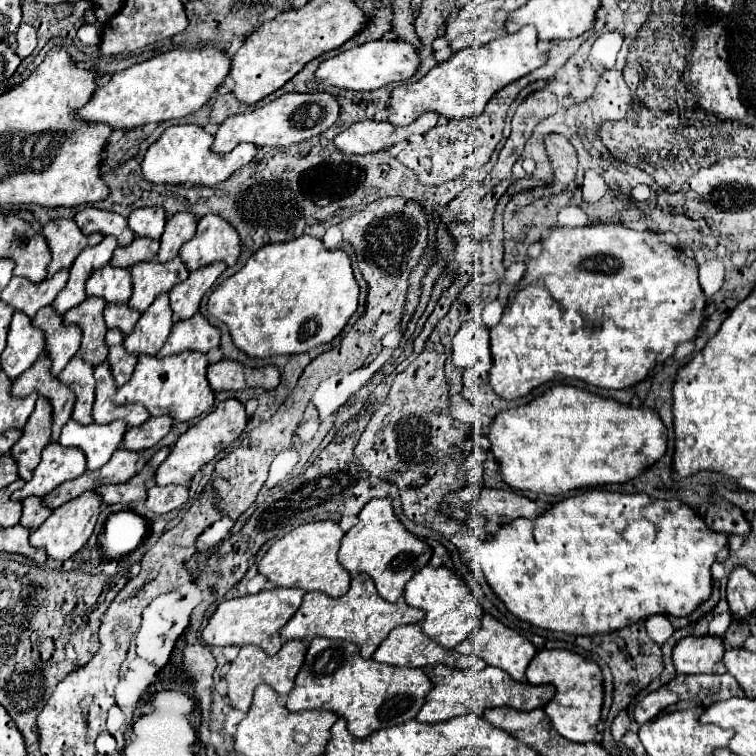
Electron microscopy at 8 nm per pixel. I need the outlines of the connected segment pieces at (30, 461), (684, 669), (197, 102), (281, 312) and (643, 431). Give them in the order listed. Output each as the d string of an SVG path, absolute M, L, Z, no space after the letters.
M39 397L35 411L31 413L23 437L13 445L11 455L17 459L19 477L29 481L33 477L35 467L41 461L41 451L51 441L51 425L53 425L53 411L47 397Z
M683 637L673 649L677 673L725 673L723 637Z
M175 47L115 73L77 115L85 121L109 123L113 129L135 129L145 123L179 119L201 109L225 81L229 69L231 57L217 47Z
M301 235L285 243L271 243L261 247L245 267L227 277L209 297L209 313L221 319L233 337L233 343L249 357L273 357L305 353L317 345L331 343L347 325L349 317L359 305L359 285L353 277L351 259L341 249L325 249L321 239Z
M555 385L529 405L501 411L493 419L487 437L491 439L491 453L499 459L505 483L519 491L549 495L597 485L627 483L639 477L647 467L655 465L667 451L667 429L653 409L631 407L573 385Z

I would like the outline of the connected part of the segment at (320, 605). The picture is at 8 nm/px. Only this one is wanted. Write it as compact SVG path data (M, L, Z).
M359 573L353 577L349 591L343 597L329 597L323 591L311 591L305 593L301 607L297 613L291 617L289 623L281 629L281 639L291 641L291 639L301 639L301 641L311 641L315 637L333 637L333 639L345 639L361 649L361 657L371 659L377 647L387 639L387 635L399 627L399 625L409 625L409 623L419 623L425 619L425 611L407 605L405 601L401 603L389 603L385 601L377 589L375 583L369 575Z

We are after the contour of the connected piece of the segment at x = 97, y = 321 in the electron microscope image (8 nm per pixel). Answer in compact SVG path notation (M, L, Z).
M87 297L85 303L65 313L65 323L75 323L83 331L83 343L79 355L93 365L103 363L107 359L107 345L105 345L107 325L103 319L105 303L107 301L101 297Z

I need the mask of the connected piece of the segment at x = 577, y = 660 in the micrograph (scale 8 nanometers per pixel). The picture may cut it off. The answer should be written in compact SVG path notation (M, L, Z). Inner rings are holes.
M541 649L527 667L527 681L531 685L553 683L557 687L557 695L545 705L545 713L559 735L575 743L595 739L603 707L603 675L593 659L567 649Z

